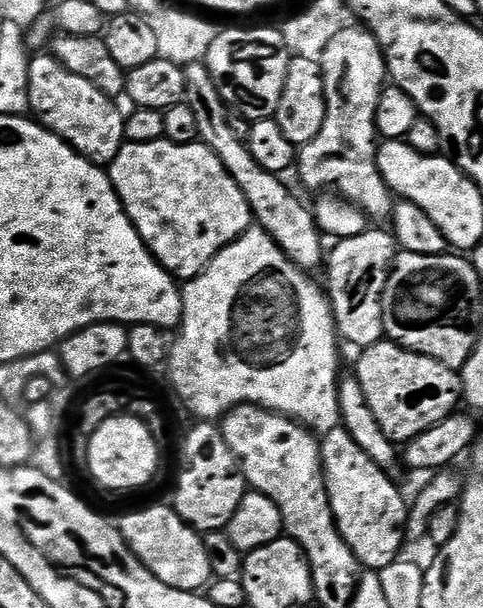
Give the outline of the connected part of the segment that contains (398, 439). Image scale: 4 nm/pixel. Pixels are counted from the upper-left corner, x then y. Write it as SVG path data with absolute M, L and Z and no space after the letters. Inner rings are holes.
M383 341L365 348L358 359L356 374L360 386L364 388L364 397L368 409L372 409L376 421L380 421L380 429L388 433L388 437L396 445L405 445L411 439L415 439L420 433L432 429L440 421L455 414L459 410L462 398L462 377L453 367L445 367L440 361L436 361L427 355L421 355L415 351L409 351L407 347L399 347L397 343Z

